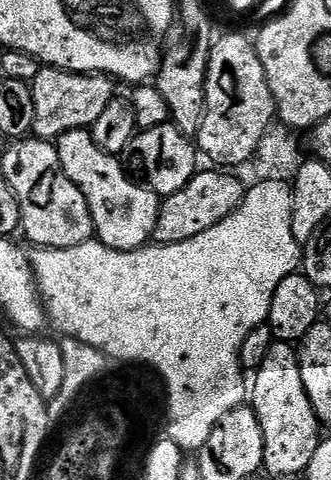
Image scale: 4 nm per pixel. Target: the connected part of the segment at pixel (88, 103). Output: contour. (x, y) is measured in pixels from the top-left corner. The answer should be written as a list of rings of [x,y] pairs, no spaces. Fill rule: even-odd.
[[[43,65],[30,84],[32,101],[36,101],[33,138],[57,141],[69,131],[93,128],[100,113],[104,113],[104,109],[108,109],[108,105],[115,99],[114,87],[116,88],[115,80],[109,75],[81,75],[75,71]]]

